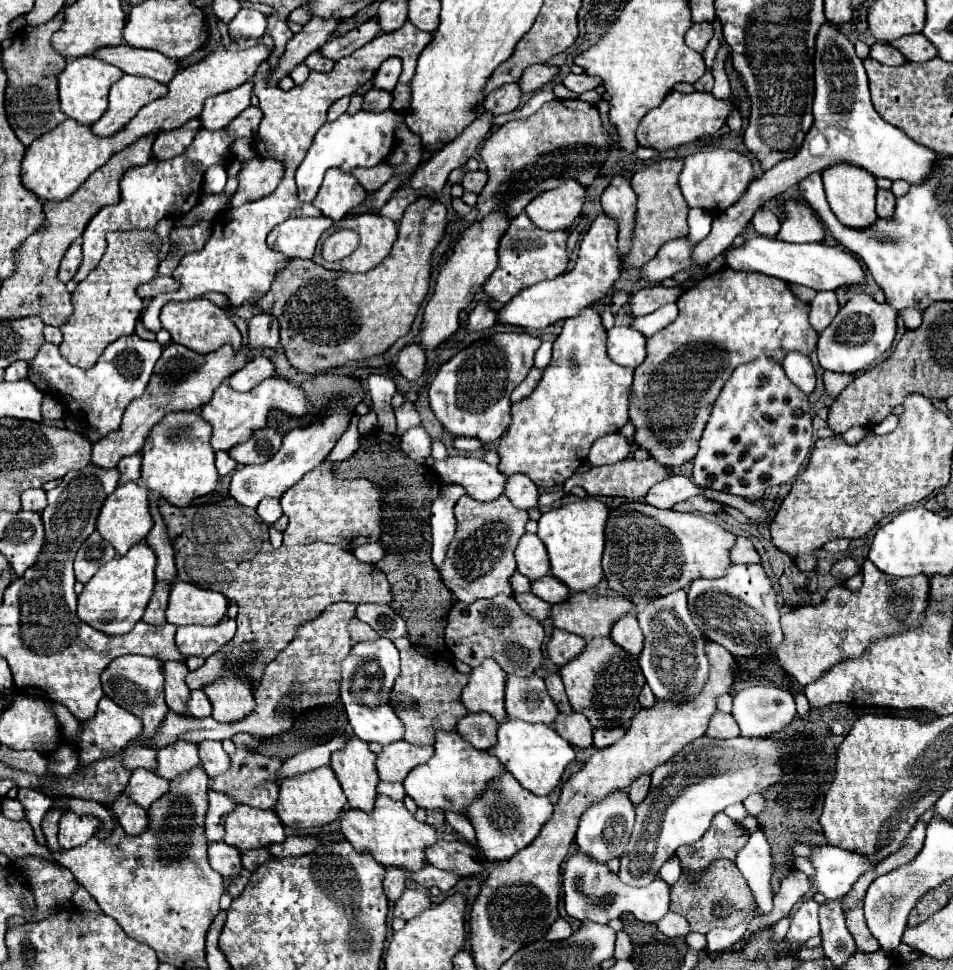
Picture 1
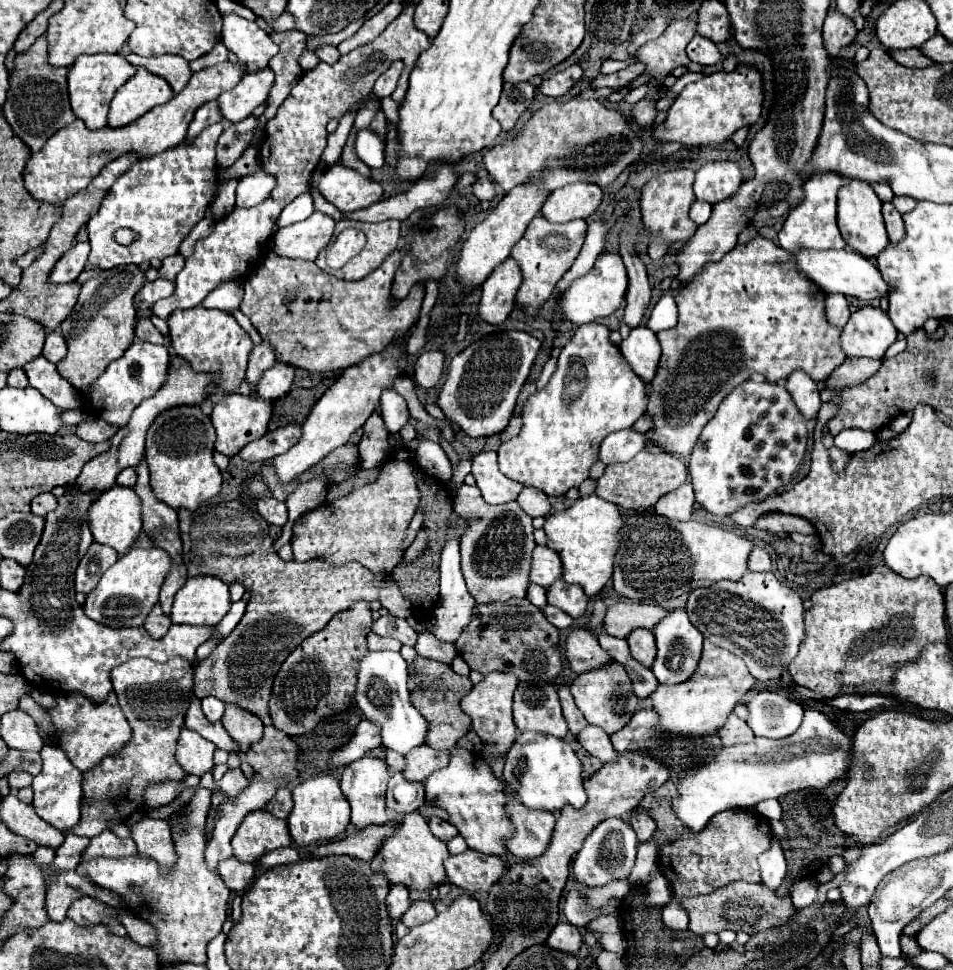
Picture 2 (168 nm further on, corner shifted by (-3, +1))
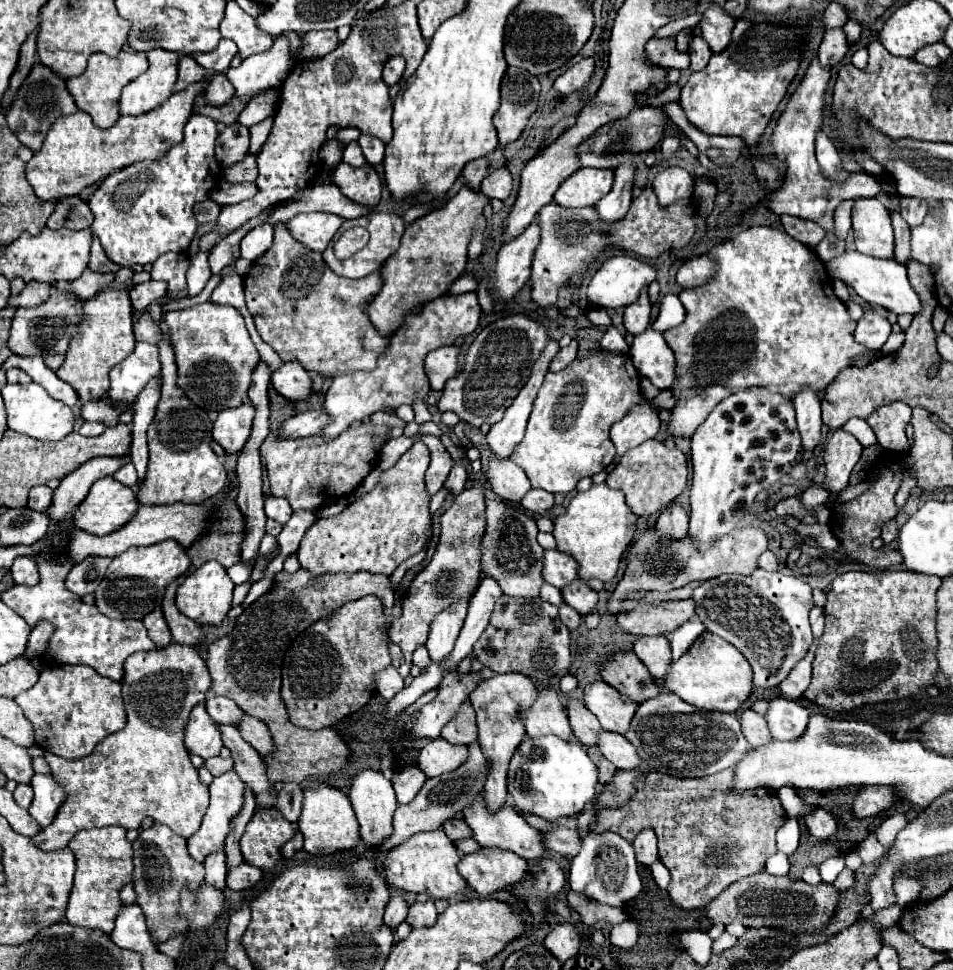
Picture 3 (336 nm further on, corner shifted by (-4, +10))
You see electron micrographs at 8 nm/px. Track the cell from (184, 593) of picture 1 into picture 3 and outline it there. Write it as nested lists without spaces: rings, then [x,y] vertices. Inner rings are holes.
[[[210,561],[198,567],[196,571],[188,573],[184,583],[176,591],[176,607],[182,611],[182,615],[186,615],[192,621],[198,621],[200,625],[220,627],[232,607],[232,591],[234,583],[228,577],[226,569],[218,561]]]

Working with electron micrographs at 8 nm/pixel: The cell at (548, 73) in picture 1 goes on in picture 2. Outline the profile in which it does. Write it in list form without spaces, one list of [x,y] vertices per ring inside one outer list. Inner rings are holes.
[[[575,64],[575,66],[569,66],[569,68],[565,68],[565,70],[561,70],[561,72],[557,72],[557,74],[553,74],[553,76],[549,76],[549,78],[545,78],[541,84],[539,84],[539,92],[541,94],[545,94],[545,96],[563,96],[563,94],[567,94],[567,90],[581,78],[581,74],[583,74],[583,70],[581,70],[581,66],[579,64]]]

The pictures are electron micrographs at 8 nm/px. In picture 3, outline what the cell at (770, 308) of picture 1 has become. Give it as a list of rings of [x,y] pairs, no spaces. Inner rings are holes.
[[[750,227],[740,231],[734,239],[710,249],[710,255],[718,263],[716,279],[698,289],[684,289],[680,293],[686,319],[682,325],[664,333],[668,347],[676,355],[678,373],[678,381],[672,389],[678,405],[672,409],[668,423],[672,435],[692,437],[722,399],[748,387],[766,387],[786,399],[794,399],[802,387],[824,391],[856,357],[874,353],[854,341],[856,321],[850,319],[846,305],[834,297],[832,277],[826,273],[824,263],[808,245],[798,243],[786,231]]]

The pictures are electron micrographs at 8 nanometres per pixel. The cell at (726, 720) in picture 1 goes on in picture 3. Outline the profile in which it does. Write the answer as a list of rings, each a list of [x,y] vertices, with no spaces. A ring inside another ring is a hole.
[[[742,711],[740,713],[740,725],[742,725],[742,733],[748,739],[748,743],[752,747],[760,747],[772,741],[768,725],[766,725],[766,717],[750,711]]]

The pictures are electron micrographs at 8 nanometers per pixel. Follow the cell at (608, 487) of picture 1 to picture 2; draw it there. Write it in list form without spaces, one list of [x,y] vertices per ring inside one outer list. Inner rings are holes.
[[[639,452],[635,458],[631,458],[629,462],[619,462],[619,464],[609,464],[603,472],[603,476],[597,482],[597,488],[595,488],[595,494],[601,496],[603,500],[609,500],[609,502],[615,502],[623,508],[633,508],[633,510],[639,510],[639,508],[649,508],[649,506],[655,506],[655,502],[679,488],[687,478],[687,468],[685,464],[673,456],[673,454],[667,454],[667,452],[661,452],[661,454],[653,454],[653,452]]]

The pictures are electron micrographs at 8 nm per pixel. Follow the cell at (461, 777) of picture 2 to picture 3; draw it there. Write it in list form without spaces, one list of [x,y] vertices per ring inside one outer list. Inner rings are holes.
[[[478,795],[474,799],[474,803],[470,807],[466,807],[464,811],[464,817],[466,817],[466,823],[468,827],[474,831],[474,839],[482,845],[482,847],[498,847],[502,851],[512,851],[520,857],[524,857],[526,861],[538,861],[542,859],[546,847],[542,843],[542,833],[534,827],[530,827],[522,815],[518,815],[510,805],[506,805],[502,811],[498,813],[490,813],[486,809],[486,803],[484,803],[484,795]]]

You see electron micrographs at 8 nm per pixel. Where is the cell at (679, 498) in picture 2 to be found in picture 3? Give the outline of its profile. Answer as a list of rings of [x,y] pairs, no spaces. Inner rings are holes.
[[[672,505],[670,509],[660,513],[656,523],[656,533],[660,535],[660,539],[678,541],[686,537],[686,531],[688,531],[688,513],[682,507]]]

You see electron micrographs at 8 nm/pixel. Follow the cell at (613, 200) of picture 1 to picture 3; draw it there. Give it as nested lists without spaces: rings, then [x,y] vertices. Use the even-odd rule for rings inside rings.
[[[644,291],[636,303],[626,307],[624,327],[630,335],[638,335],[638,333],[646,331],[648,321],[650,321],[650,301],[648,301],[648,293]]]

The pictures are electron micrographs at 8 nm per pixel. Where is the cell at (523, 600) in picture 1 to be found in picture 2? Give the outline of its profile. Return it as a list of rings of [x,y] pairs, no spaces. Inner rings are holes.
[[[551,604],[543,606],[543,608],[541,608],[541,612],[545,614],[545,618],[547,618],[555,628],[569,628],[569,626],[571,626],[571,622],[573,622],[573,618],[571,618],[569,614],[565,614],[563,610],[559,610],[559,608],[551,606]]]

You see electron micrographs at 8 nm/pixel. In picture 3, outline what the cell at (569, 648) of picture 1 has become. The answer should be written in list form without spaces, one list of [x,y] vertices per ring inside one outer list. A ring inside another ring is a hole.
[[[618,653],[602,667],[602,679],[608,685],[614,685],[616,691],[626,695],[636,703],[644,703],[660,695],[656,679],[650,677],[646,665],[632,653]]]

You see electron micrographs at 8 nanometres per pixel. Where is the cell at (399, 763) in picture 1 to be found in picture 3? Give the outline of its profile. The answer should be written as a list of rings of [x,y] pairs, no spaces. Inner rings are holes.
[[[434,739],[418,755],[418,767],[426,777],[438,777],[442,773],[458,769],[468,759],[466,745],[452,745],[448,741]]]

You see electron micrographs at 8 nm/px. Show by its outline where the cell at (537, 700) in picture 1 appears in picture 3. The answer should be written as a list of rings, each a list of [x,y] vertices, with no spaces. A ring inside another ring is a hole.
[[[538,689],[538,699],[524,713],[524,725],[530,737],[556,735],[564,741],[570,741],[572,737],[568,717],[554,689]]]

